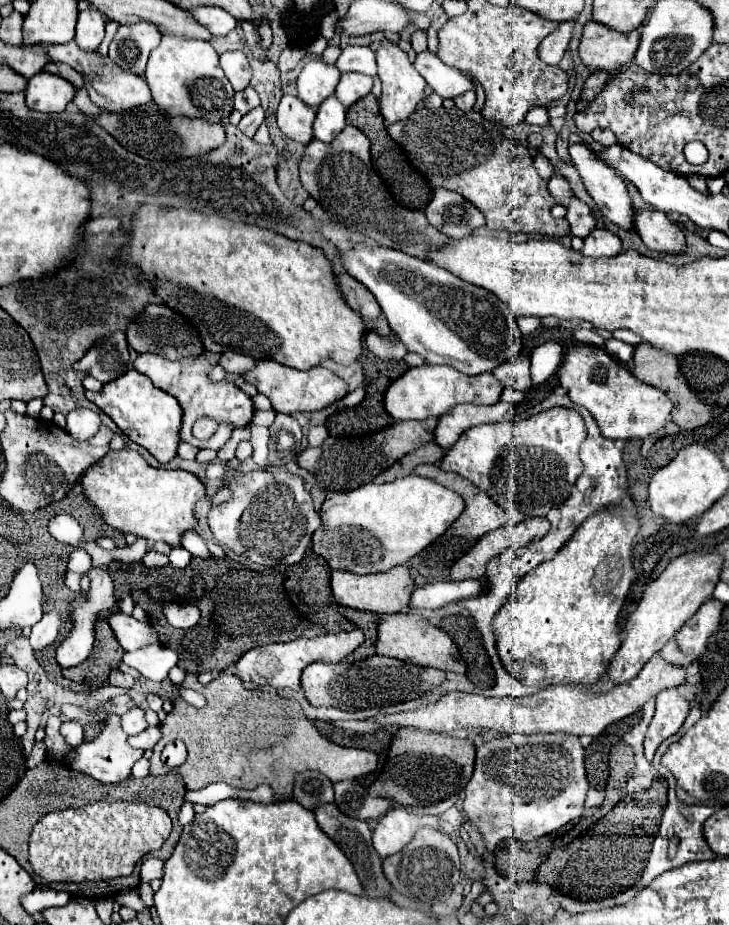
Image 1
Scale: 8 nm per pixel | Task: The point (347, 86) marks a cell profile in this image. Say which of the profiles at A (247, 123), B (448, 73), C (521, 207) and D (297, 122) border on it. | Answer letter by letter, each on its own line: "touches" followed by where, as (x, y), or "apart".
A: apart
B: apart
C: apart
D: apart

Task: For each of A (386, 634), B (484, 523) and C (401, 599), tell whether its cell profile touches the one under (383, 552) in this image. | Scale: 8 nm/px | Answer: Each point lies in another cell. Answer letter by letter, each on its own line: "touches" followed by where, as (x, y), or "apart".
A: apart
B: touches (446, 488)
C: touches (374, 572)

